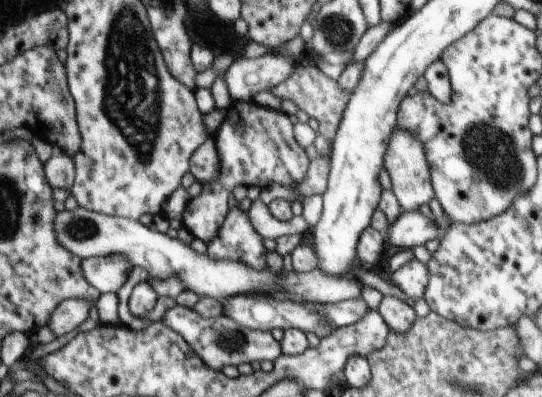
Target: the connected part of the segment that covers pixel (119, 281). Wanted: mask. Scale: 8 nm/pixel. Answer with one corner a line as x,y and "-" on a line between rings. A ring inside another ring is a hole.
120,255
82,259
81,266
86,281
89,281
100,294
117,293
126,283
130,271
134,269

